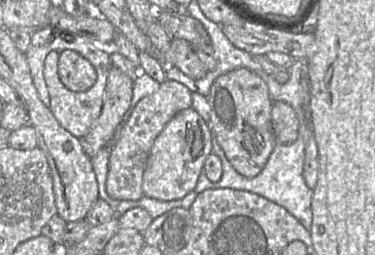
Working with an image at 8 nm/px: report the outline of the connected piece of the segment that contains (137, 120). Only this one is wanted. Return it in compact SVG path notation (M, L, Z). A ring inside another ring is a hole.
M174 80L162 82L159 89L138 101L125 125L116 131L112 141L105 184L106 193L114 200L136 201L143 196L142 181L150 149L158 134L178 112L192 106L191 91Z

